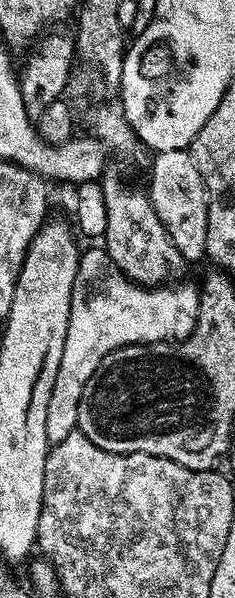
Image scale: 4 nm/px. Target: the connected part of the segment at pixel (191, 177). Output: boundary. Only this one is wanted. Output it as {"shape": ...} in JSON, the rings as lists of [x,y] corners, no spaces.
{"shape":[[[186,150],[160,152],[153,159],[148,168],[148,187],[156,218],[164,222],[168,238],[172,238],[176,250],[180,250],[185,260],[205,261],[208,242],[208,194],[204,178],[200,170],[196,170],[196,162]]]}

